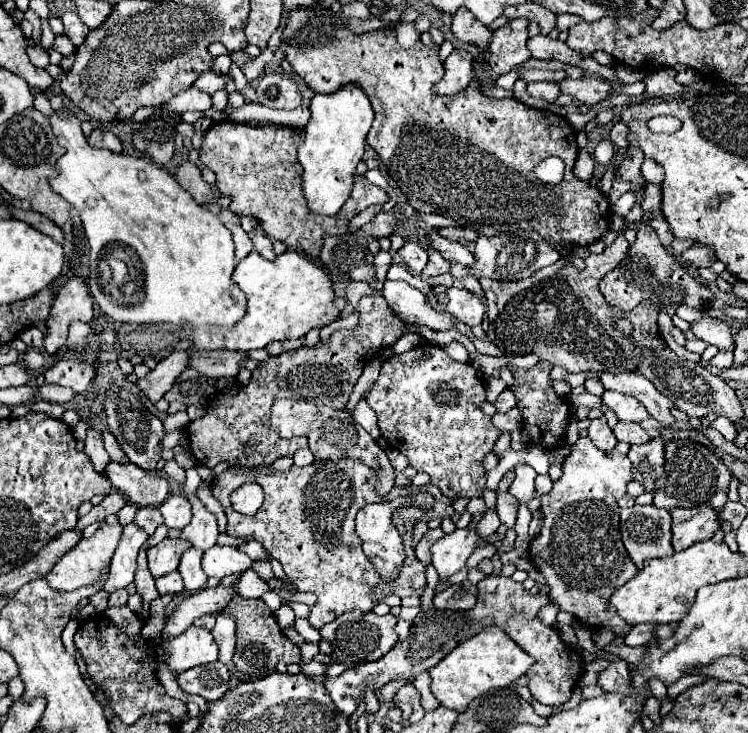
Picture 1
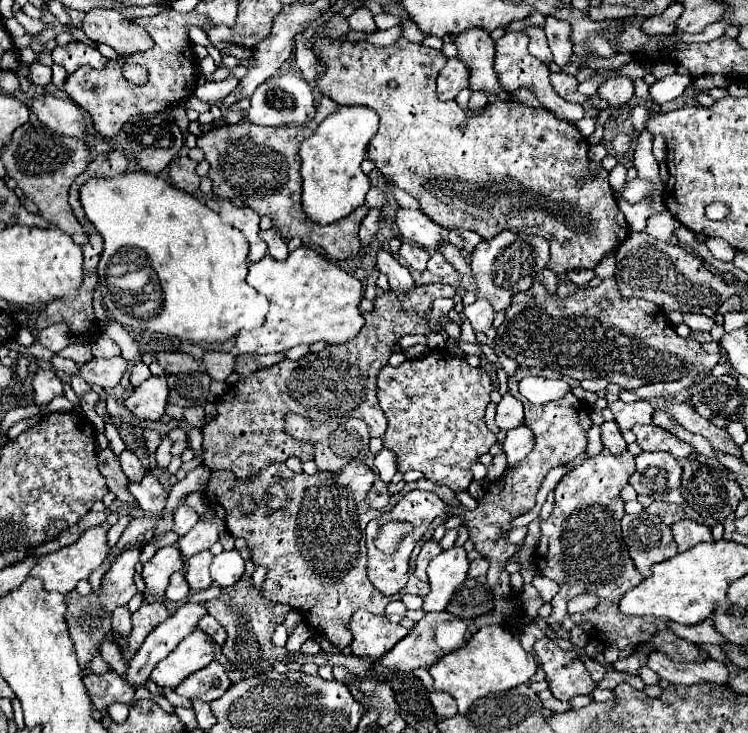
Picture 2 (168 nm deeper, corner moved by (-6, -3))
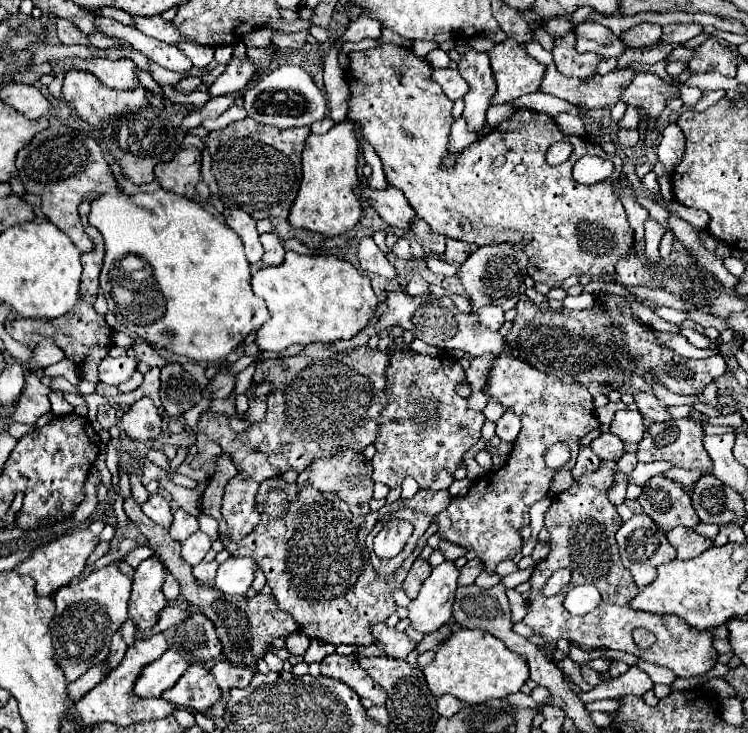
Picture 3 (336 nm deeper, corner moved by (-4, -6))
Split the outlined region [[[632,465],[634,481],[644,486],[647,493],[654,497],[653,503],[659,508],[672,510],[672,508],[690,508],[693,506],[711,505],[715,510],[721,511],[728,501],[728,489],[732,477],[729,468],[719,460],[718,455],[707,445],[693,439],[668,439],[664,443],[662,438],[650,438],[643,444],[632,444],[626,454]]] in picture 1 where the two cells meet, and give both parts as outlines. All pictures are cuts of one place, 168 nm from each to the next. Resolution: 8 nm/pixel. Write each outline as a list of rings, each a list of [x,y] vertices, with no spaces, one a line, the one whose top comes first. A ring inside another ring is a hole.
[[[650,438],[643,444],[632,444],[629,448],[629,461],[632,465],[634,481],[644,486],[647,493],[654,494],[655,481],[661,479],[664,473],[664,449],[662,438]]]
[[[668,439],[664,456],[664,473],[655,481],[656,490],[652,494],[654,505],[667,511],[703,505],[711,505],[717,511],[723,509],[728,501],[732,473],[710,447],[693,439]]]

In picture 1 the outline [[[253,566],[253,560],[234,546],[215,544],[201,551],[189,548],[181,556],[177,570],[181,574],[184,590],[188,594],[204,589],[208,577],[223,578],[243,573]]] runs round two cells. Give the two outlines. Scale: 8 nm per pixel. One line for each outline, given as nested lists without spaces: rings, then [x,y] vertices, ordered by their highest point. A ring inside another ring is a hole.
[[[215,544],[204,551],[201,564],[206,576],[221,579],[249,570],[253,560],[234,546]]]
[[[191,547],[181,556],[177,570],[183,578],[184,590],[188,594],[204,589],[207,582],[208,576],[201,564],[203,554],[204,551]]]

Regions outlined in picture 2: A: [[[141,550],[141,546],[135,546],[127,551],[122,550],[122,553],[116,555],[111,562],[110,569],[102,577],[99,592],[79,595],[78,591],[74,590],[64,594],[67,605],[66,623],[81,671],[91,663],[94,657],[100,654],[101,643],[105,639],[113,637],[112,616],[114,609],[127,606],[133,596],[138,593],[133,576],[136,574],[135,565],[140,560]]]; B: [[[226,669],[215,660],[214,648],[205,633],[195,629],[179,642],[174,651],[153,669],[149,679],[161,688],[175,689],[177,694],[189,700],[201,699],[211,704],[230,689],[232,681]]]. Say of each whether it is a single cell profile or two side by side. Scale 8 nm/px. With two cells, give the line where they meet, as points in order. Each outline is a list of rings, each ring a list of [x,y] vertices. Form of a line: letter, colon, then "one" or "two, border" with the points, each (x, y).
A: one
B: two, border (214, 660), (191, 673), (175, 689)

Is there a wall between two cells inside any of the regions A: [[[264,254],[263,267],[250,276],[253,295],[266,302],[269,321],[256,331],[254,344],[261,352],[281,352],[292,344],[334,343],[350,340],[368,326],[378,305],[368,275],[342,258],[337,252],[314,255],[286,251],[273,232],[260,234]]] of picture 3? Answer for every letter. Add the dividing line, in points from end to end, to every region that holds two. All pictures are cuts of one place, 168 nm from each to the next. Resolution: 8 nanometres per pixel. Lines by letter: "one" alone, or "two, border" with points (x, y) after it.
A: two, border (286, 251), (282, 261), (277, 265), (263, 265)

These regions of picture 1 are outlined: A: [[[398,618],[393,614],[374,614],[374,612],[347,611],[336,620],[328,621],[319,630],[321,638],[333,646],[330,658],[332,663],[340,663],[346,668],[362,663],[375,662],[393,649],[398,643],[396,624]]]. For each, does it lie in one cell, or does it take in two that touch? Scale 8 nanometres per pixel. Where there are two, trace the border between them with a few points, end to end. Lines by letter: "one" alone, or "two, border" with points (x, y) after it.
A: one

